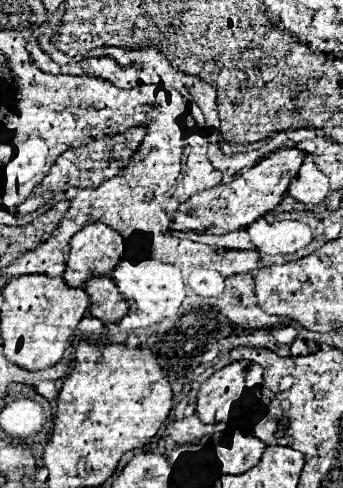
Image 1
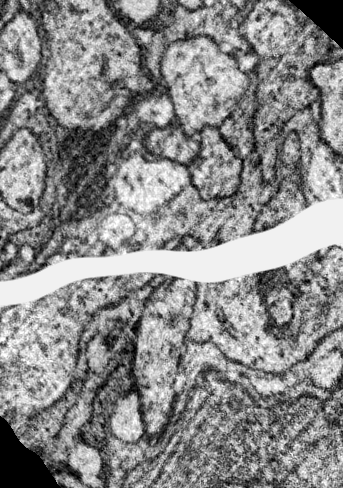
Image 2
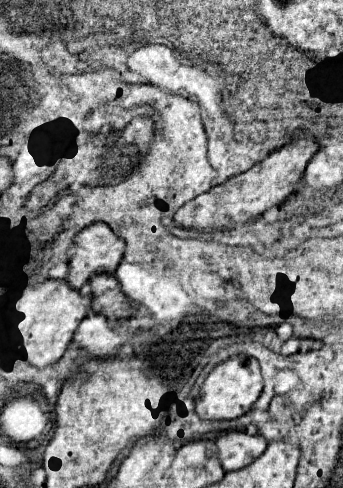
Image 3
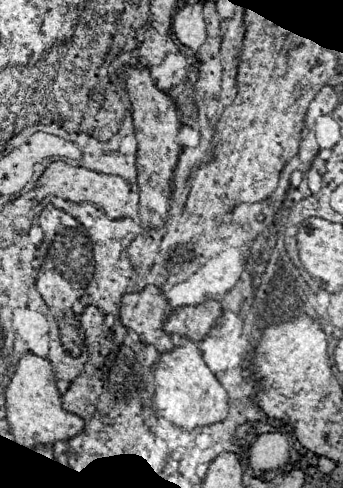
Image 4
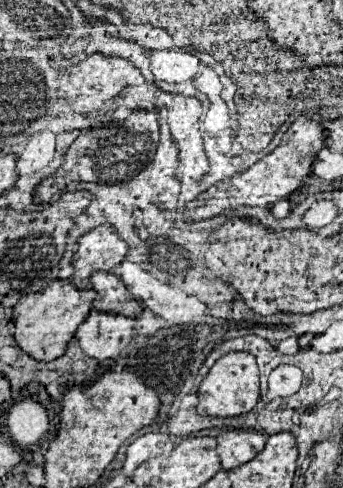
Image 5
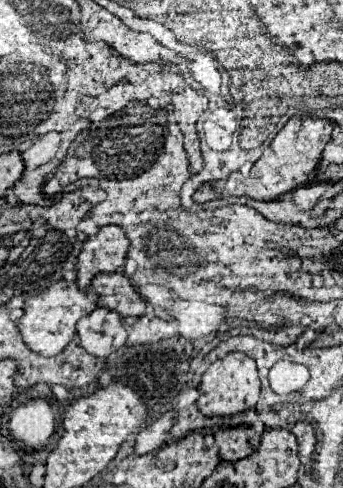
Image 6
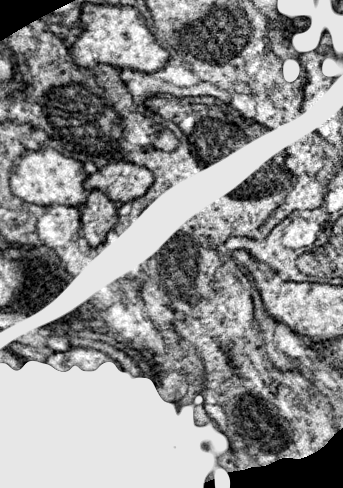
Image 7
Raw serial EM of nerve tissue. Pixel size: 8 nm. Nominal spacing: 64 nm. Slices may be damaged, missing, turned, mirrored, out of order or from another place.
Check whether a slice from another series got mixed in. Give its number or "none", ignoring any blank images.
none

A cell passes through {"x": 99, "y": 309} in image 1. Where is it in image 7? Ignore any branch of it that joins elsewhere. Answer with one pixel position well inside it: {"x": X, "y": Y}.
{"x": 99, "y": 218}

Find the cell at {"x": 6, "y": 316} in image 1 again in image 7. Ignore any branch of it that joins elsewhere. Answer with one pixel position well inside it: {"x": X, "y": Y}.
{"x": 47, "y": 179}

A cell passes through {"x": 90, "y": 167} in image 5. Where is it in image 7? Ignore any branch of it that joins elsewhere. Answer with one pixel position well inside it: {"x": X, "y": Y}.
{"x": 227, "y": 145}

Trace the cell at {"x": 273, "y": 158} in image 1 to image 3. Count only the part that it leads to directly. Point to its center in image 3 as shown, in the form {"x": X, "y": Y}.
{"x": 274, "y": 180}

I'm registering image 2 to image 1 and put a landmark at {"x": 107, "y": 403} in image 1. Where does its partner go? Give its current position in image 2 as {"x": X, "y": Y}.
{"x": 95, "y": 70}

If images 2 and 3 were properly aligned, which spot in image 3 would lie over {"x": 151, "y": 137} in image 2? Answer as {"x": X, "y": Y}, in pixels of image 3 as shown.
{"x": 117, "y": 317}

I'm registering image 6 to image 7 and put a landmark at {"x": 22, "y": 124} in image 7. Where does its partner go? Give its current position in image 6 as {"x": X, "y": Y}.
{"x": 0, "y": 311}

